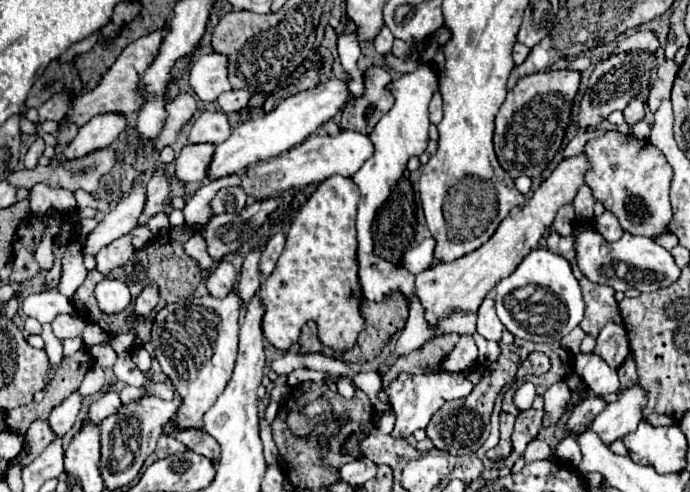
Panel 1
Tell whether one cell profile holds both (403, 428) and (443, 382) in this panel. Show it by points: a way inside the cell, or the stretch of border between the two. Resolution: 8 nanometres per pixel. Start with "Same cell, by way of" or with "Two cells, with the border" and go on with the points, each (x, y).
Same cell, by way of (421, 408)

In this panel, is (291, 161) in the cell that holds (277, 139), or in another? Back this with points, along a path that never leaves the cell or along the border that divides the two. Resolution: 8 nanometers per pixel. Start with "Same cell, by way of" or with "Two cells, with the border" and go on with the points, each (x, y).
Two cells, with the border (248, 167), (259, 161), (266, 161), (286, 153), (289, 149), (299, 145), (299, 143), (303, 143), (303, 141), (307, 140), (307, 137), (315, 133)

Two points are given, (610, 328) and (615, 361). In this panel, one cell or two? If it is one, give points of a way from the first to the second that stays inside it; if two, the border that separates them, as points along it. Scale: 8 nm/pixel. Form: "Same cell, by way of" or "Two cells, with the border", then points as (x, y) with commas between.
Same cell, by way of (600, 343), (614, 362)

